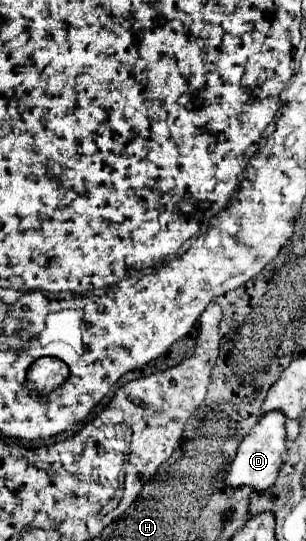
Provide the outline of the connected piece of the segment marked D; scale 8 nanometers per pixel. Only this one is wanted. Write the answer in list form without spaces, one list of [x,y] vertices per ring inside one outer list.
[[[268,412],[260,418],[260,422],[244,436],[244,440],[238,446],[238,454],[234,462],[230,464],[226,484],[232,488],[250,486],[254,492],[266,492],[278,478],[278,472],[282,468],[282,456],[286,452],[286,430],[284,430],[286,418],[282,412]]]

